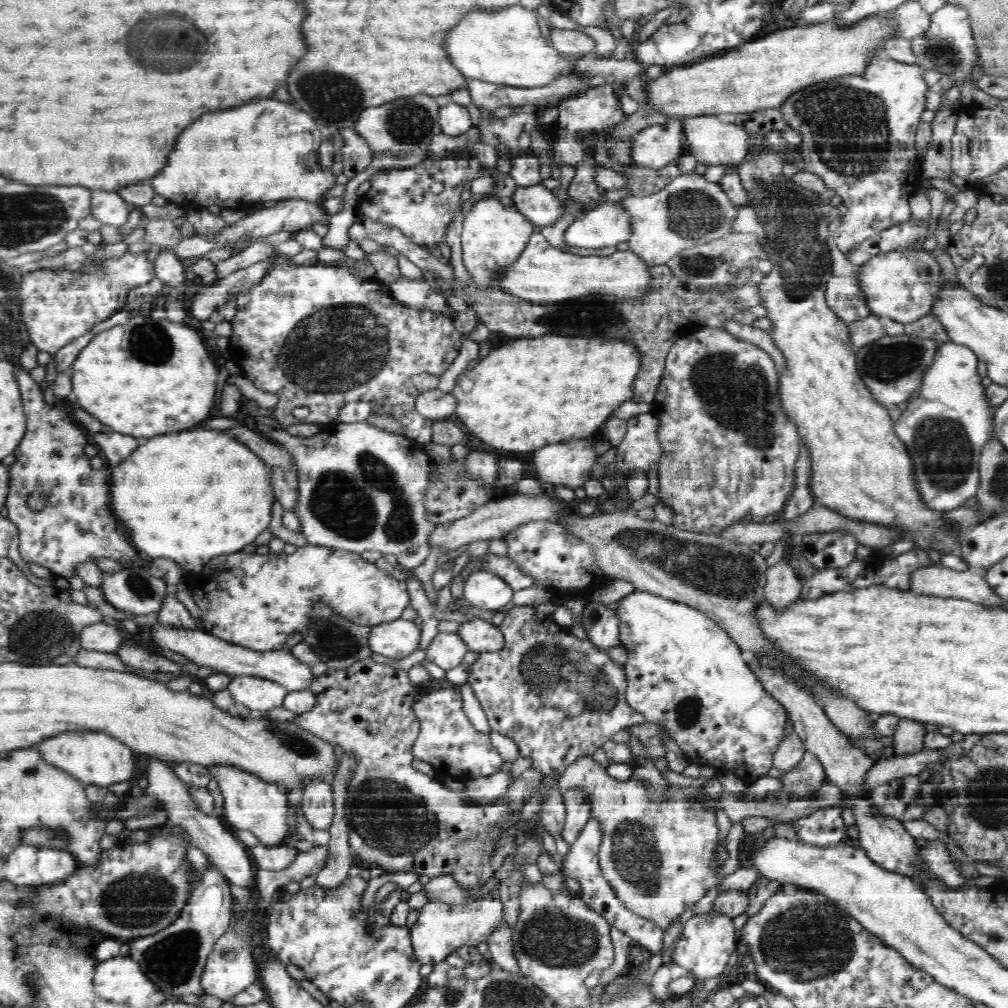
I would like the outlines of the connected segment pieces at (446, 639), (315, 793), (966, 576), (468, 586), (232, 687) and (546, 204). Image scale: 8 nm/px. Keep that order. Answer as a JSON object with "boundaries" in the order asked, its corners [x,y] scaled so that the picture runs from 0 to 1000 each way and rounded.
{"boundaries":[[[[437,628],[431,633],[424,644],[423,653],[445,666],[458,659],[465,643],[454,628]]],[[[315,773],[303,779],[299,802],[310,822],[327,822],[334,804],[331,800],[329,778]]],[[[935,560],[913,561],[903,571],[903,585],[910,589],[950,593],[989,602],[997,595],[983,585],[977,572],[962,566],[950,567]]],[[[467,565],[459,579],[462,597],[479,605],[497,606],[510,588],[498,572],[482,565]]],[[[228,671],[225,685],[230,693],[256,708],[280,701],[287,688],[278,679],[250,671]]],[[[538,183],[529,186],[512,185],[505,198],[531,224],[549,223],[561,211],[561,207],[554,196],[548,192],[548,188],[546,189]]]]}

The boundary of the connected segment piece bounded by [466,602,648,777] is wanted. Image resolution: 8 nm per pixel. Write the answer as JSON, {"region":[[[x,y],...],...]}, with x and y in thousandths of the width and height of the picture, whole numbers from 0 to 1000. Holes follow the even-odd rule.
{"region":[[[541,597],[531,599],[531,601],[511,601],[509,604],[506,604],[501,609],[497,620],[493,621],[499,629],[499,640],[490,647],[476,648],[475,654],[465,661],[466,671],[462,678],[468,682],[470,689],[472,689],[472,692],[476,695],[476,699],[478,699],[482,711],[484,711],[488,725],[496,726],[499,730],[508,732],[516,744],[516,749],[521,752],[526,752],[528,754],[528,762],[534,763],[535,768],[539,771],[549,770],[551,768],[557,769],[562,762],[567,760],[567,758],[573,754],[579,753],[580,750],[587,750],[594,741],[606,735],[607,730],[615,726],[615,724],[625,722],[628,719],[643,717],[641,711],[629,705],[622,698],[622,693],[620,692],[622,688],[620,660],[607,656],[602,646],[597,646],[597,644],[589,642],[583,635],[579,636],[573,634],[568,628],[563,626],[563,623],[552,618],[549,610],[551,602],[550,597]],[[520,635],[552,635],[552,637],[520,637]]]}

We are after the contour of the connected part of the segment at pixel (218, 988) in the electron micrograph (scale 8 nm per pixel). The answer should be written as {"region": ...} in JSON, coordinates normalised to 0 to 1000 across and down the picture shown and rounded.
{"region":[[[223,925],[212,937],[212,940],[209,941],[208,948],[205,950],[199,970],[200,980],[203,981],[202,986],[209,986],[222,995],[226,995],[230,988],[238,986],[255,972],[256,960],[253,959],[252,948],[249,948],[247,940],[243,938],[239,929],[233,925]]]}

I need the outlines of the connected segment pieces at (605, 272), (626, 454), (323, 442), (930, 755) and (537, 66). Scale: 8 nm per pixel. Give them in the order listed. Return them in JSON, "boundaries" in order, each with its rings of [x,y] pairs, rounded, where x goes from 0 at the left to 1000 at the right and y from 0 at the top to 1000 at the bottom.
{"boundaries":[[[[530,232],[523,240],[522,246],[518,248],[516,254],[506,262],[508,266],[502,268],[496,274],[496,289],[504,293],[529,299],[530,302],[544,302],[555,300],[573,294],[583,294],[583,292],[602,292],[603,294],[615,294],[616,296],[630,296],[634,293],[642,292],[642,280],[645,278],[643,264],[637,256],[627,249],[611,249],[606,254],[573,254],[556,247],[548,245],[538,234]]],[[[645,409],[633,411],[621,418],[621,431],[611,441],[611,460],[621,469],[631,467],[643,471],[645,464],[653,462],[654,446],[653,416]]],[[[335,417],[323,420],[317,428],[308,435],[298,435],[290,433],[280,426],[270,426],[267,431],[263,432],[268,438],[278,441],[288,449],[292,455],[292,463],[296,471],[296,498],[292,502],[292,507],[296,511],[298,517],[298,528],[306,535],[306,540],[315,543],[325,543],[339,545],[341,547],[351,547],[356,551],[363,546],[375,546],[381,550],[391,550],[394,553],[394,558],[403,564],[413,564],[417,562],[427,550],[427,532],[431,528],[433,521],[425,517],[423,513],[423,503],[421,503],[421,488],[427,479],[427,468],[429,466],[429,456],[425,456],[425,451],[421,450],[421,446],[417,448],[415,441],[410,436],[406,436],[402,432],[387,431],[374,423],[369,423],[363,418],[351,420],[339,420]]],[[[917,744],[905,749],[889,750],[881,752],[865,759],[857,772],[857,781],[867,784],[868,780],[885,776],[888,772],[896,770],[911,770],[920,759],[925,756],[933,756],[935,749],[931,744]]],[[[516,3],[512,6],[504,6],[496,12],[490,10],[490,14],[482,14],[482,12],[466,12],[458,22],[454,22],[454,26],[444,34],[440,46],[444,50],[446,60],[450,62],[450,65],[464,79],[479,79],[489,81],[490,83],[502,83],[504,85],[530,87],[534,85],[542,85],[549,82],[559,67],[563,64],[563,56],[554,52],[550,47],[542,43],[542,39],[538,36],[534,18],[531,10],[518,7]]]]}

